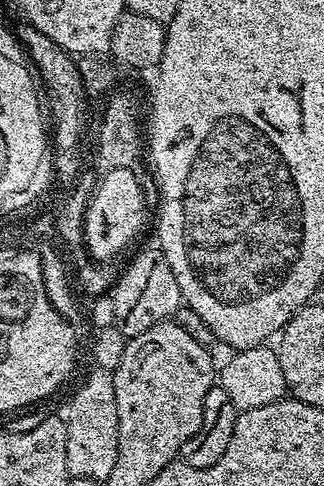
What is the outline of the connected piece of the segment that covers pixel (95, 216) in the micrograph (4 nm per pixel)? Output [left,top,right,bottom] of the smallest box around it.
[84,168,144,262]

